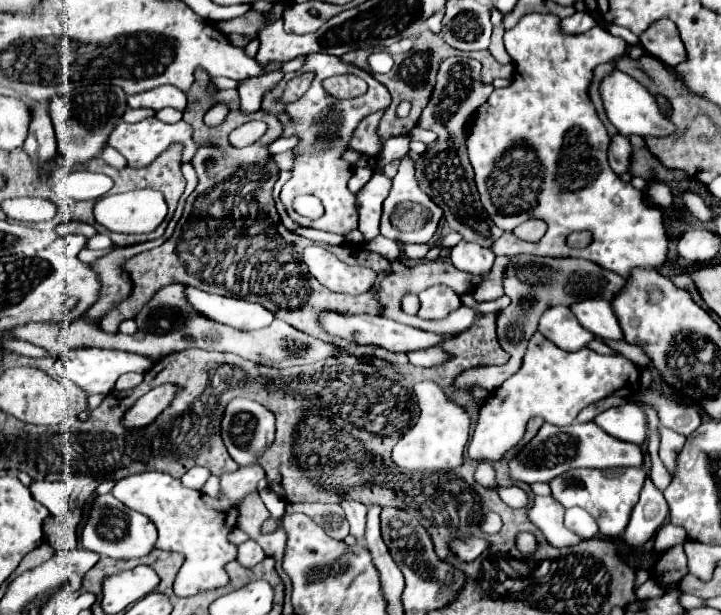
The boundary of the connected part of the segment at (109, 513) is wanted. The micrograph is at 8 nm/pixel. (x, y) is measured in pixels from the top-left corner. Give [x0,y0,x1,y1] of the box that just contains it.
[81,495,157,559]

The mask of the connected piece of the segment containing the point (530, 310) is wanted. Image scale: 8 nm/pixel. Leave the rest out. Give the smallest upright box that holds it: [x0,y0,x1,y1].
[503,255,627,347]

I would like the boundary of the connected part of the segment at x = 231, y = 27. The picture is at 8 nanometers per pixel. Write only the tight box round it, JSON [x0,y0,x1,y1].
[217,9,263,39]

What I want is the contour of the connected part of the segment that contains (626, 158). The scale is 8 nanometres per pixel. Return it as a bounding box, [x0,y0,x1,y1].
[609,135,633,175]

